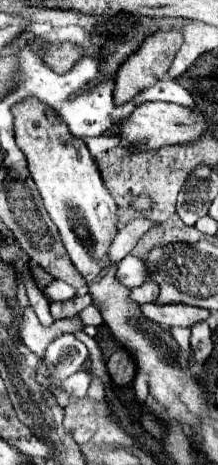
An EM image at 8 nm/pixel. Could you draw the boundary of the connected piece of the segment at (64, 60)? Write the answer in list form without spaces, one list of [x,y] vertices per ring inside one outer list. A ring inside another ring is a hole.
[[[61,45],[61,47],[51,47],[47,53],[45,53],[45,61],[47,65],[57,71],[57,73],[63,73],[63,71],[69,71],[73,67],[73,63],[79,59],[79,53],[81,49],[75,47],[75,45]]]

